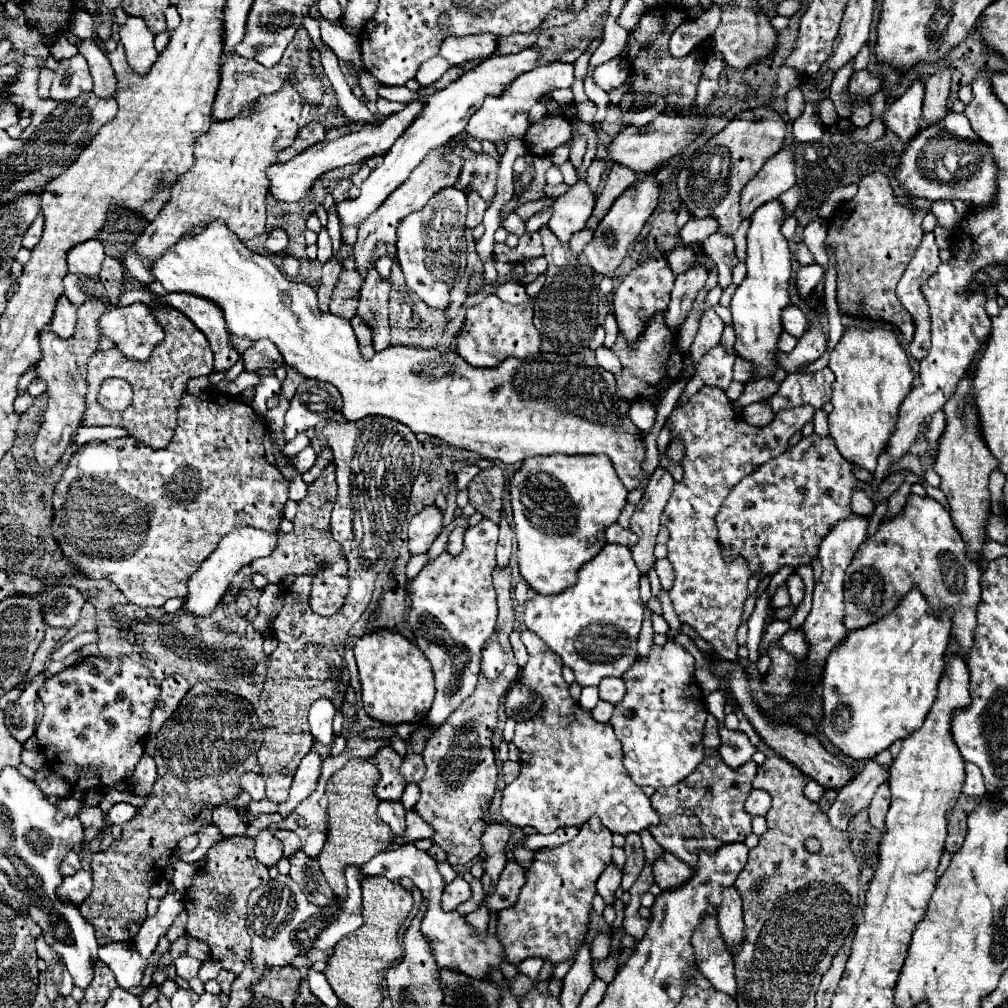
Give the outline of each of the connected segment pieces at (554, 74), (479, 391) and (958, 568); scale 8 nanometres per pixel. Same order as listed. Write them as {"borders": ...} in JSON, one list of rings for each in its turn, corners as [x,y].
{"borders":[[[[556,62],[550,66],[540,66],[530,72],[524,72],[522,76],[516,76],[512,80],[512,84],[508,88],[504,88],[502,94],[486,96],[482,108],[478,108],[478,112],[474,112],[474,116],[470,116],[464,132],[474,136],[476,140],[490,140],[492,144],[498,144],[498,142],[508,144],[510,136],[524,140],[524,134],[530,126],[530,120],[528,120],[530,108],[540,100],[540,96],[544,92],[556,90],[556,88],[570,88],[572,82],[574,82],[574,66],[564,64],[564,62]]],[[[212,220],[198,234],[182,236],[174,248],[168,248],[158,260],[154,260],[150,270],[166,292],[190,292],[214,300],[222,308],[228,330],[234,332],[234,336],[250,340],[268,338],[284,356],[286,366],[306,378],[334,384],[342,394],[342,414],[346,420],[354,422],[374,414],[388,416],[406,424],[414,434],[428,434],[452,448],[466,448],[492,462],[500,460],[506,464],[522,462],[526,456],[548,456],[556,452],[606,454],[628,490],[634,490],[642,480],[642,434],[628,418],[630,404],[616,396],[614,376],[596,362],[590,348],[570,356],[540,352],[538,356],[522,360],[508,358],[498,368],[472,368],[456,352],[412,346],[390,346],[366,360],[360,354],[360,346],[348,318],[322,312],[318,306],[318,294],[310,284],[288,280],[268,256],[248,248],[220,220]]],[[[908,494],[904,508],[896,516],[886,516],[880,522],[874,536],[864,540],[846,568],[844,624],[848,630],[868,626],[892,612],[896,600],[912,586],[918,586],[934,612],[952,606],[952,634],[960,642],[960,650],[966,652],[974,640],[980,576],[982,564],[968,558],[966,542],[954,528],[948,510],[930,496]]]]}

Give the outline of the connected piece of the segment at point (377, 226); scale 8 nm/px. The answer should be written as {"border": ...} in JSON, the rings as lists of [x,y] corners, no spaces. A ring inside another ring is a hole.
{"border":[[[436,148],[430,150],[426,154],[426,158],[422,160],[422,164],[418,168],[414,168],[414,172],[406,178],[406,184],[400,184],[390,196],[388,200],[378,208],[378,212],[370,214],[370,218],[358,228],[358,240],[354,244],[354,258],[356,258],[356,272],[366,278],[368,276],[368,266],[374,264],[374,254],[378,250],[378,244],[396,244],[396,230],[402,218],[406,218],[412,212],[418,212],[426,206],[426,202],[432,198],[432,194],[436,194],[438,190],[446,188],[446,186],[454,186],[462,168],[462,152],[460,150],[444,150],[444,148]]]}

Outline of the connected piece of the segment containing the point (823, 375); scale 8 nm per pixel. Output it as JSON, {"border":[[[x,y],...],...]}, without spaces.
{"border":[[[830,368],[812,373],[793,373],[780,384],[778,392],[764,400],[770,404],[772,412],[778,414],[780,410],[790,410],[796,406],[814,406],[816,410],[830,402],[834,374]]]}

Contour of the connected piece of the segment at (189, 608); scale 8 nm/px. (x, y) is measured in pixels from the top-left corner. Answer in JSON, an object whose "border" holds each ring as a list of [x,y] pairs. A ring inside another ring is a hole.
{"border":[[[240,528],[240,530],[226,534],[220,540],[218,548],[212,552],[212,556],[200,566],[200,570],[196,574],[190,576],[188,594],[184,598],[182,610],[186,610],[188,614],[194,614],[194,616],[210,616],[214,606],[220,604],[222,596],[230,588],[230,582],[238,574],[238,570],[242,566],[248,566],[256,558],[268,556],[276,548],[276,542],[278,542],[276,534],[270,534],[270,532],[264,532],[264,530],[252,530],[252,528]]]}

